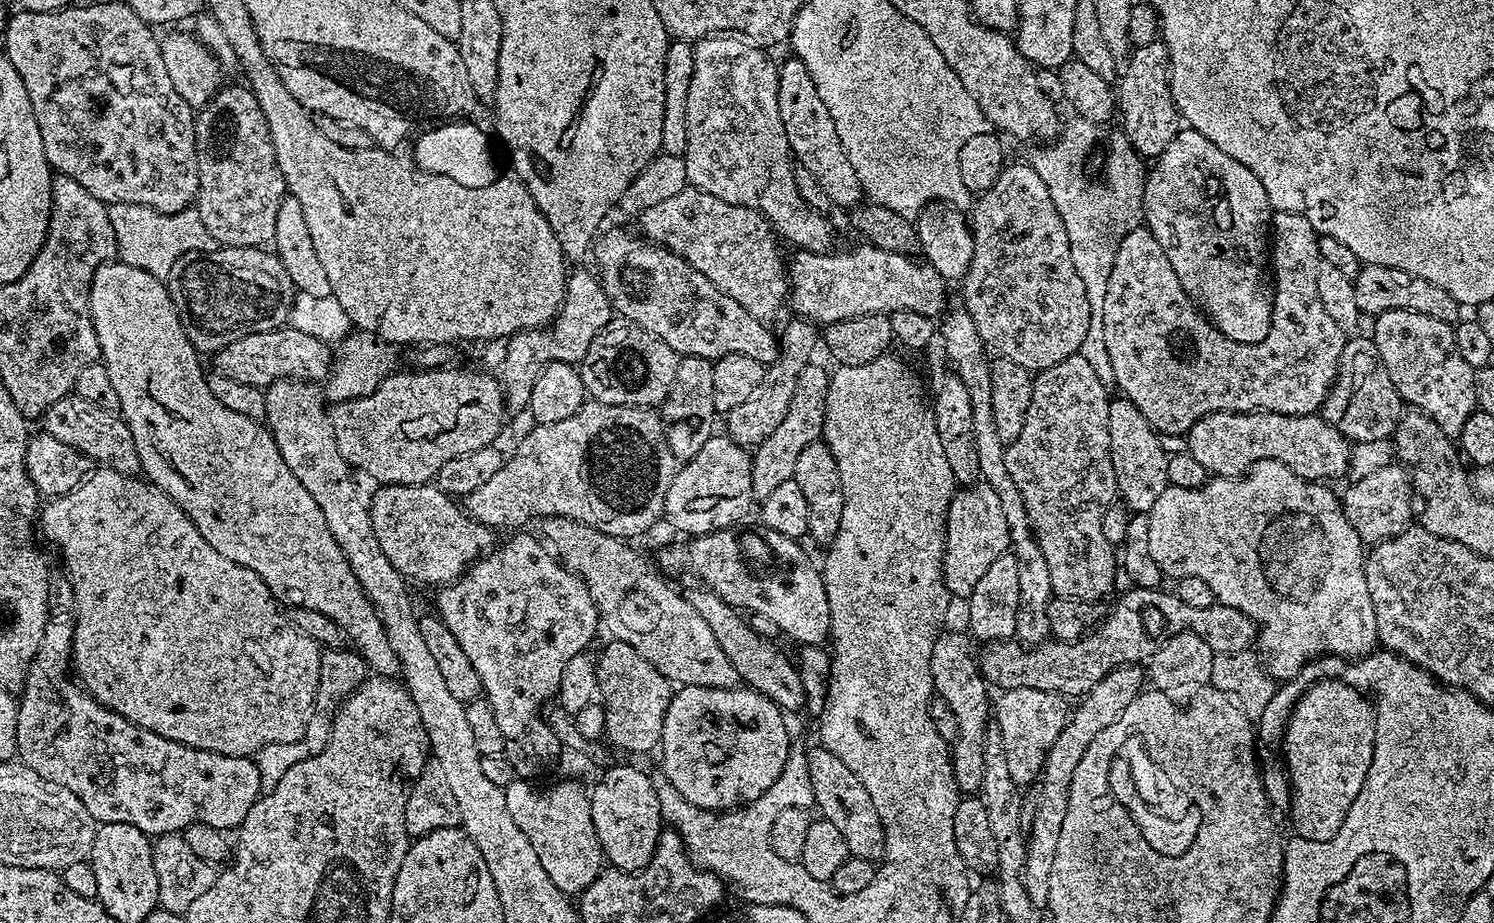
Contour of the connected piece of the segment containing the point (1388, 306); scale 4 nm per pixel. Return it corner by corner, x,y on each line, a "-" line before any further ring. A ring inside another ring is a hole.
1364,264
1356,279
1352,281
1354,298
1358,302
1358,310
1365,317
1375,318
1390,310
1410,310
1418,314
1426,314
1430,318
1438,318
1438,322
1455,325
1461,319
1462,306
1442,286
1434,286
1426,278
1418,278
1406,270
1398,270
1390,266

